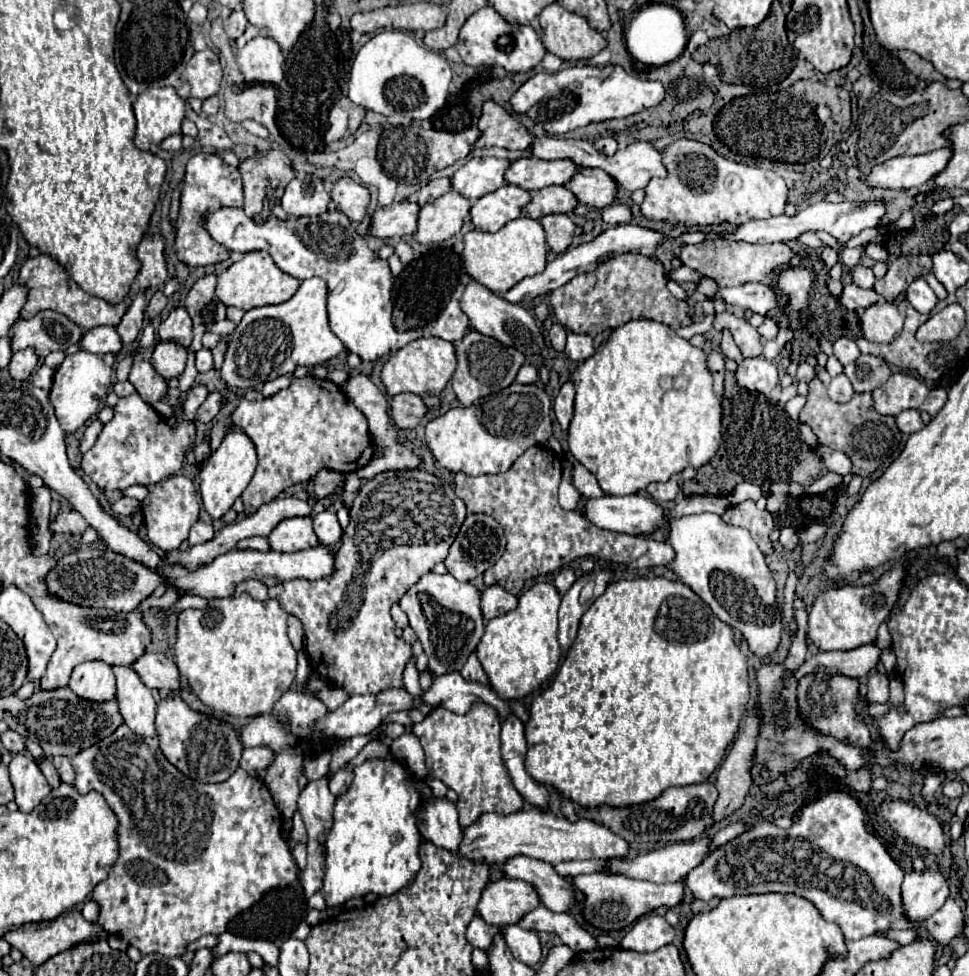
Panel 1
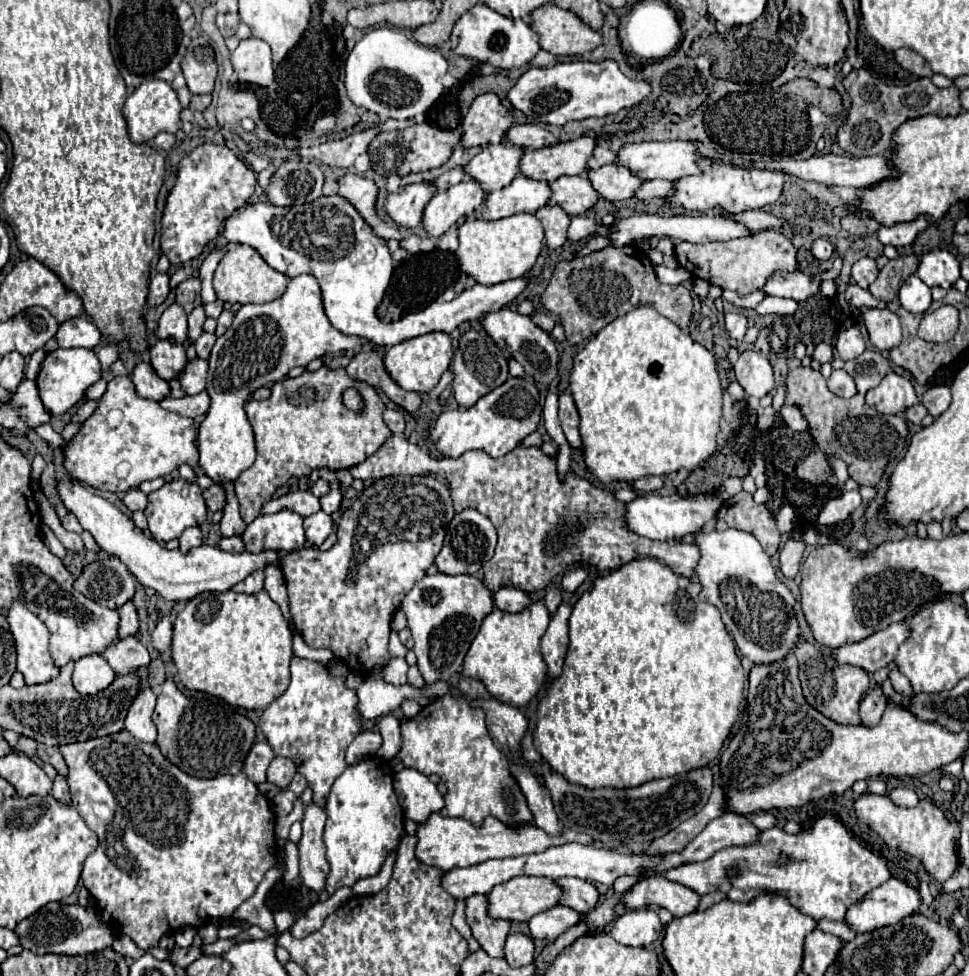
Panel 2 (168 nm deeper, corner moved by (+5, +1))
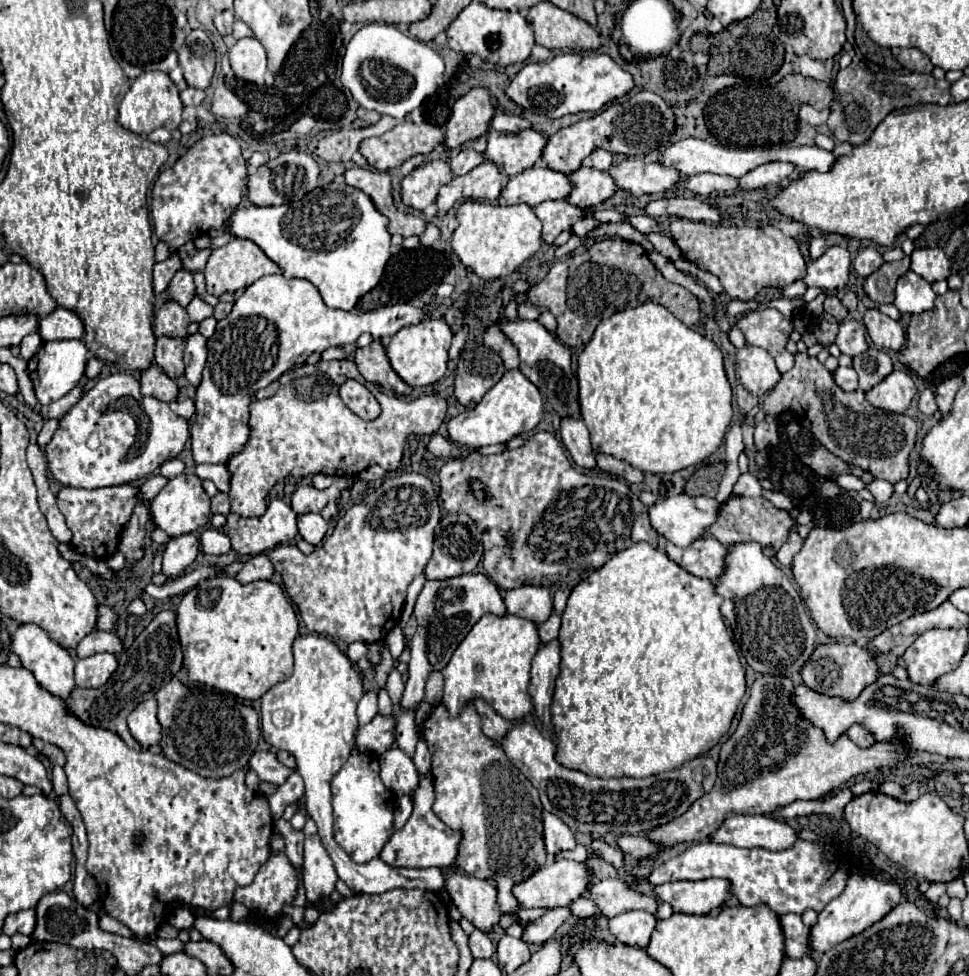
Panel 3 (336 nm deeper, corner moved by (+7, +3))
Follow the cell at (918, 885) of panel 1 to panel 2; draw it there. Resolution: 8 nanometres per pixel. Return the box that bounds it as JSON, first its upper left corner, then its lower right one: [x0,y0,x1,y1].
[846,877,922,933]

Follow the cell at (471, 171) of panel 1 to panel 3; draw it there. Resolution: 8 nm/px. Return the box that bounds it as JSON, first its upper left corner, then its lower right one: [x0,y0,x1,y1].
[486,129,548,177]

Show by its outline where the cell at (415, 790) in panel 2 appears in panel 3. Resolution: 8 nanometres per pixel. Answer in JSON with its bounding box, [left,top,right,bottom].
[378,747,418,795]

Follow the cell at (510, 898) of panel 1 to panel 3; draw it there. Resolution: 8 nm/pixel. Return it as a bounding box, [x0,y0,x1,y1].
[514,859,592,909]

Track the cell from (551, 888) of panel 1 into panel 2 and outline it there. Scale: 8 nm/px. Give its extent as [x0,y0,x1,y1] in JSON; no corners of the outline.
[554,877,598,911]

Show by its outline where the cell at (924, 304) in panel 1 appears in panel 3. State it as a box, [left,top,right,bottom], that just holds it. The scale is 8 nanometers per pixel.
[894,271,936,315]

